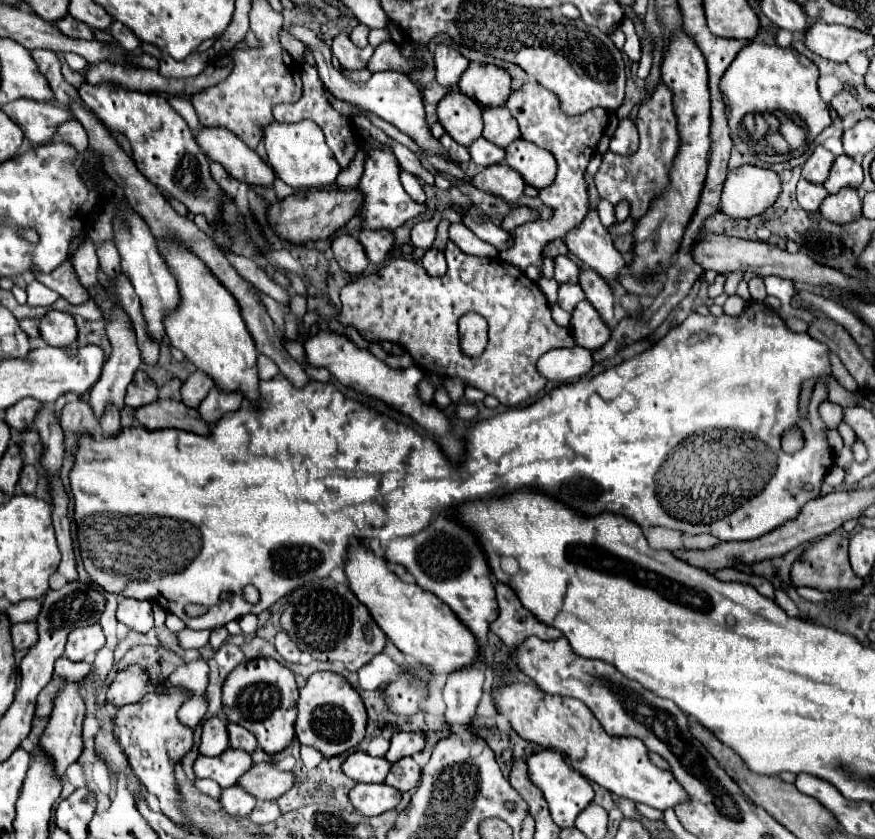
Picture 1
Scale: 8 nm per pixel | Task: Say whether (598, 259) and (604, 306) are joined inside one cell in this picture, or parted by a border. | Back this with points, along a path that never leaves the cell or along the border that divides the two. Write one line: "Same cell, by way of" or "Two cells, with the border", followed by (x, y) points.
Two cells, with the border (584, 267), (592, 268), (595, 272), (597, 272), (598, 275), (601, 275), (614, 288)

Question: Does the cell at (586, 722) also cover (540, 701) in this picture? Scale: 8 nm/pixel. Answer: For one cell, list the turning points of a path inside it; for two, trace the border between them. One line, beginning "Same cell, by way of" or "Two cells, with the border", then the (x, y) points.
Same cell, by way of (573, 721), (550, 720)

